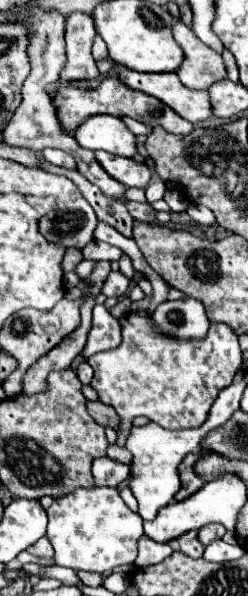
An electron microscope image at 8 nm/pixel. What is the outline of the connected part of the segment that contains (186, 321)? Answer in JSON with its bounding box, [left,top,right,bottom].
[151,297,209,339]

